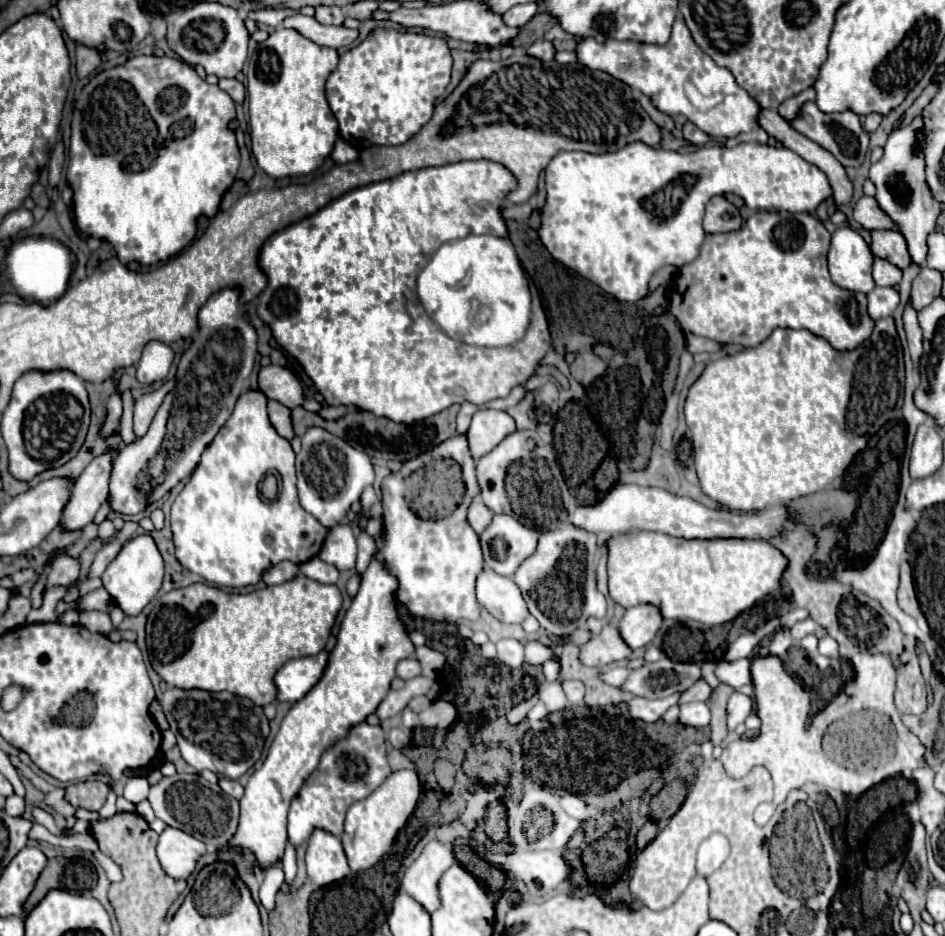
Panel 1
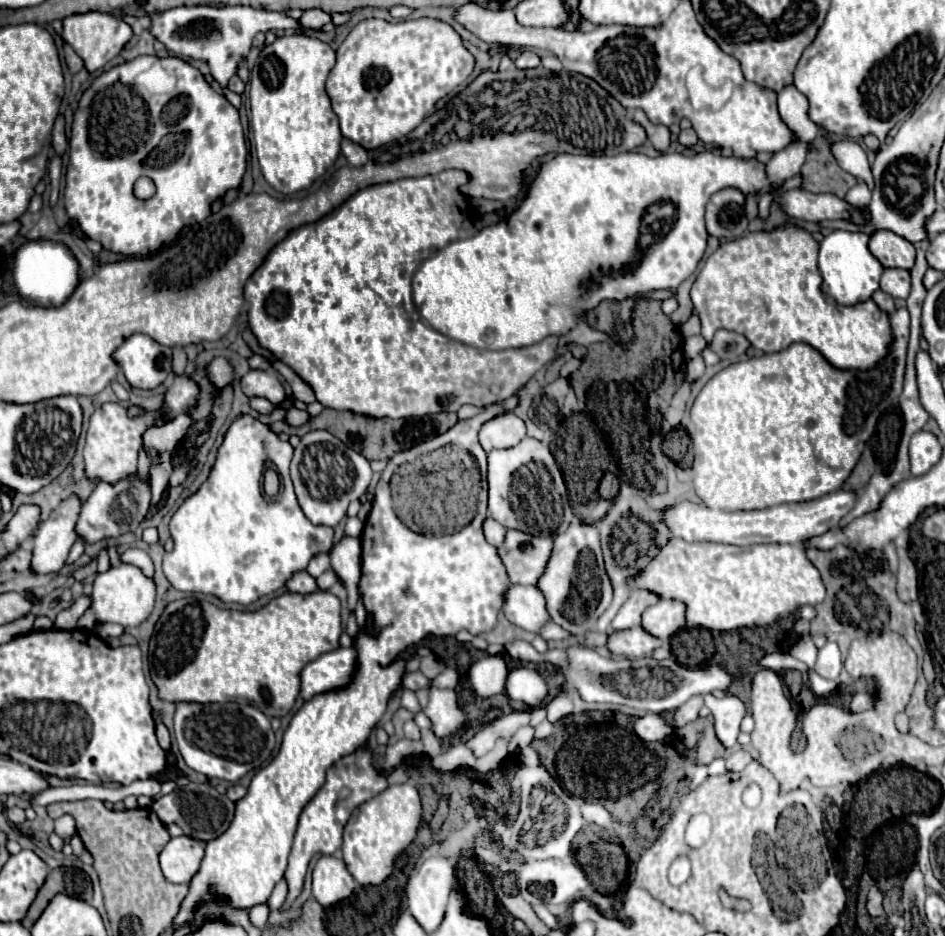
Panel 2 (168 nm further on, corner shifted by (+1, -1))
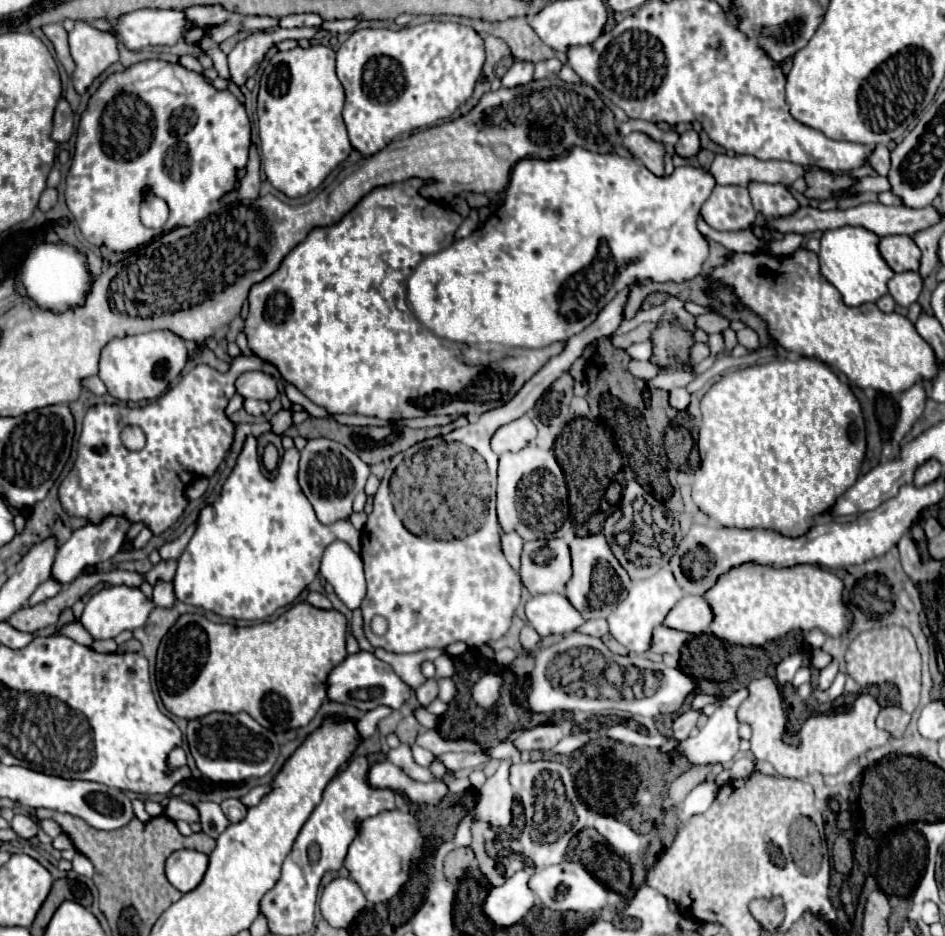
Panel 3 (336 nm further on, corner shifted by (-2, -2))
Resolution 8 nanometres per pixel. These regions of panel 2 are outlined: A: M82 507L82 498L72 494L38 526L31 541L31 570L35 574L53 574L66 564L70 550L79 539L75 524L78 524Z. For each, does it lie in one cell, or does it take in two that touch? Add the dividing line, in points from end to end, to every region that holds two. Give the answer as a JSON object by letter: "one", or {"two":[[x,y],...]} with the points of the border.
{"A":"one"}

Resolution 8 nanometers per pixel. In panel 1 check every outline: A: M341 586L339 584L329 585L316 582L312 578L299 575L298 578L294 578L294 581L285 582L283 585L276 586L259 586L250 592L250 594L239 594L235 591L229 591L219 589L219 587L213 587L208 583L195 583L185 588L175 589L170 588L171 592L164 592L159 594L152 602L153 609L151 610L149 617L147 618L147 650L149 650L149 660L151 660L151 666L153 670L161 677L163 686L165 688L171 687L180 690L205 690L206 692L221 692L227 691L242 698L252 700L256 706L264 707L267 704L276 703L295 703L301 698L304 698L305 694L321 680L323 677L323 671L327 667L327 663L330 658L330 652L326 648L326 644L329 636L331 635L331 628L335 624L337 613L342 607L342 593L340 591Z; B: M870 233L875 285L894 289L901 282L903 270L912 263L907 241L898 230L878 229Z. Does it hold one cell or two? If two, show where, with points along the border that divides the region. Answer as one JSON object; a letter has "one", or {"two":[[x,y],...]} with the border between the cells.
{"A":{"two":[[324,649],[314,655],[289,659],[276,671],[272,682],[278,701]]},"B":{"two":[[874,257],[882,257],[902,271]]}}

